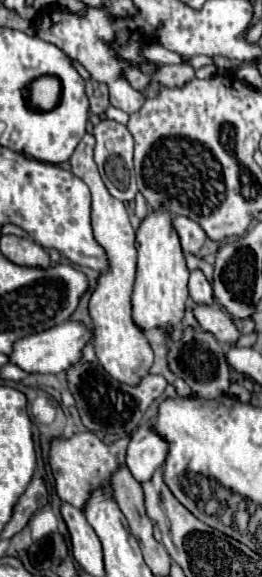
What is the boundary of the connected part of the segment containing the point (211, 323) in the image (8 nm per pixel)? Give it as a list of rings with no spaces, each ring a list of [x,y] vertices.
[[[198,303],[192,305],[192,311],[194,311],[194,317],[200,323],[202,331],[208,331],[220,343],[226,343],[226,345],[232,347],[234,341],[240,337],[232,319],[224,311],[218,311],[212,305],[198,305]]]

